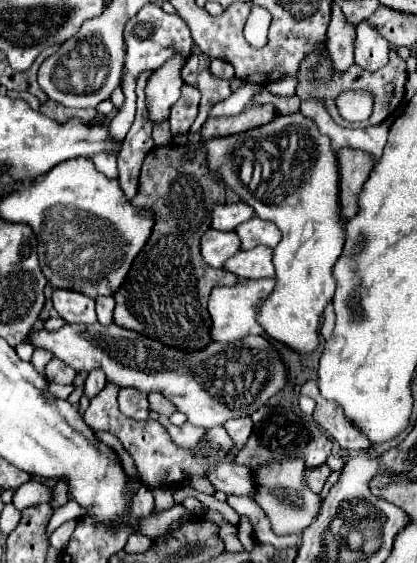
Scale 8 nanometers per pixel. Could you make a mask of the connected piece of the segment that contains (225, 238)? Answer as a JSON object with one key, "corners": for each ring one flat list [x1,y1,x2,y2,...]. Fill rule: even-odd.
{"corners":[[209,228,209,232,201,236,201,256,213,268,221,268,235,252,239,252,239,238,235,232,219,232]]}

